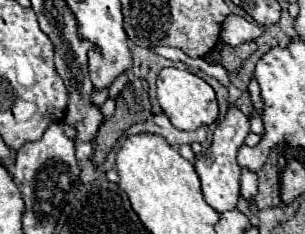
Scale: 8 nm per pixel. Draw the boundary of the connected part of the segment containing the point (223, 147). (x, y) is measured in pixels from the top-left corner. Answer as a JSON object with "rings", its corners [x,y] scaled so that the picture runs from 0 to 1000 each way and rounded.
{"rings":[[[774,457],[748,466],[734,517],[708,543],[708,560],[695,577],[689,637],[636,688],[636,722],[643,722],[656,782],[662,782],[669,850],[715,910],[774,893],[774,876],[780,876],[780,850],[787,850],[787,705],[774,688],[774,654],[780,654],[787,620],[800,620],[813,560],[820,560],[813,500],[800,483],[787,483],[787,466],[774,466]]]}

